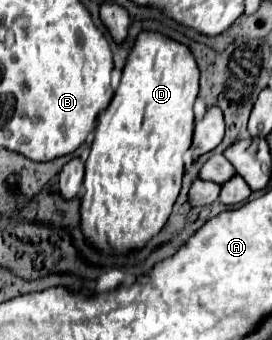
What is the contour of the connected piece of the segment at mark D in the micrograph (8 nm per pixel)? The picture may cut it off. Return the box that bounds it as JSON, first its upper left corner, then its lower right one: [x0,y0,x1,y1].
[80,33,200,255]

